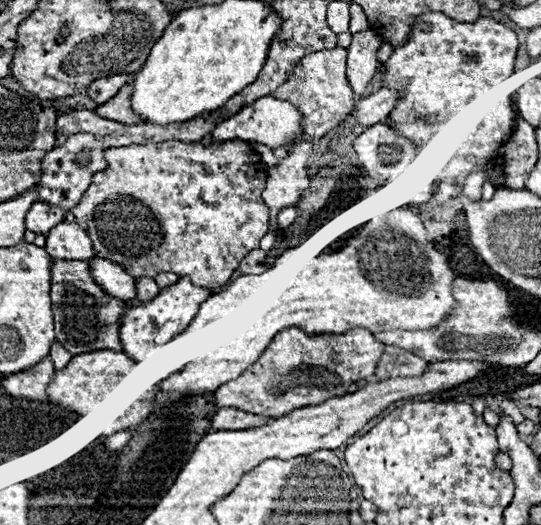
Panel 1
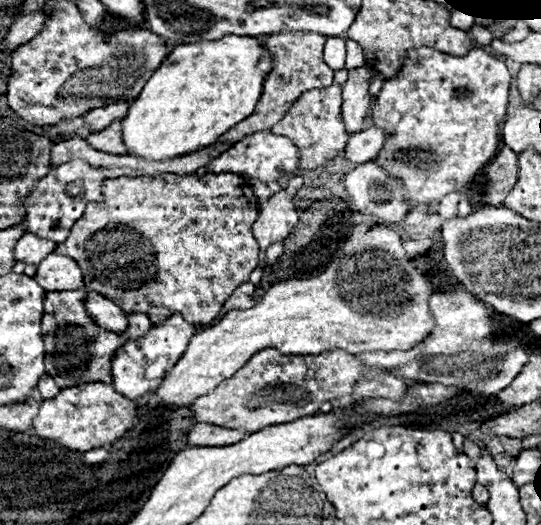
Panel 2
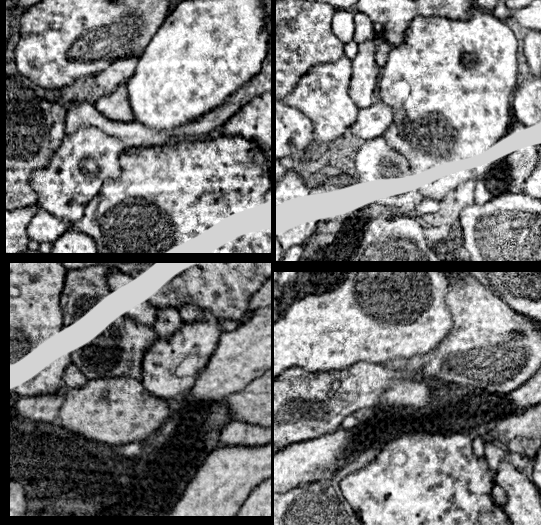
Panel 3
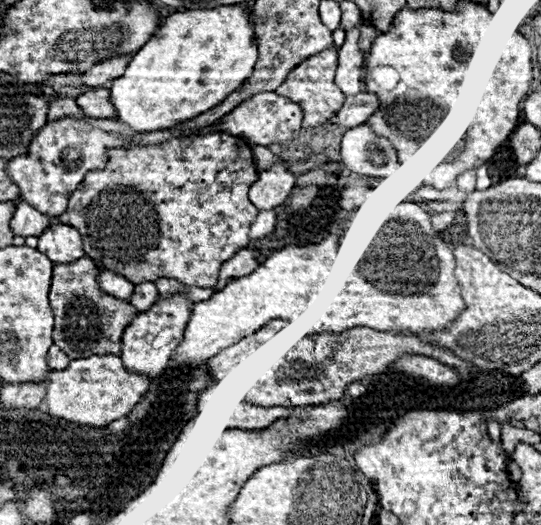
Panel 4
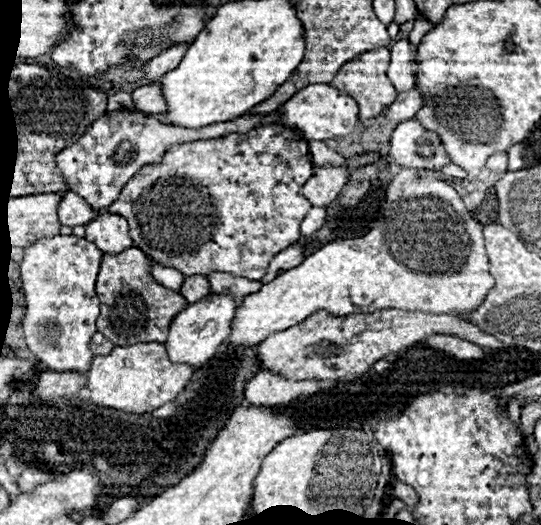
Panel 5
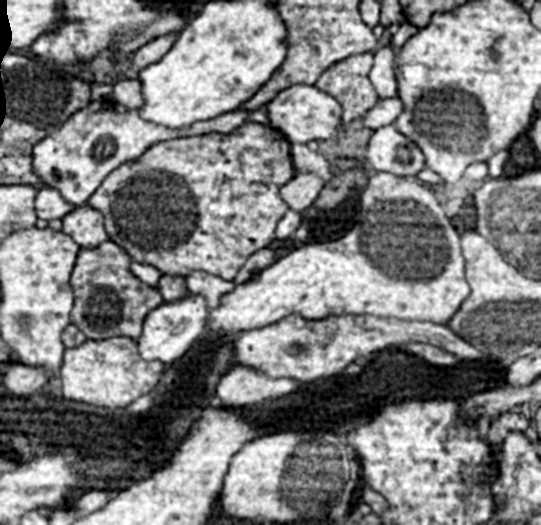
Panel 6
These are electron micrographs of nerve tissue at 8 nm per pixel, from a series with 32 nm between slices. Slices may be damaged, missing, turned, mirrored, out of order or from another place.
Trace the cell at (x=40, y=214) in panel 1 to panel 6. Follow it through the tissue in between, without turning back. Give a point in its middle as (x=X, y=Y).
(x=50, y=206)

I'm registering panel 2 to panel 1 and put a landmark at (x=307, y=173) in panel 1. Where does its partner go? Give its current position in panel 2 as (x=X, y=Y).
(x=297, y=205)

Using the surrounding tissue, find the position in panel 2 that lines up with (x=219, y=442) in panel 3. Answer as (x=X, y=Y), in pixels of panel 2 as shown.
(x=186, y=442)

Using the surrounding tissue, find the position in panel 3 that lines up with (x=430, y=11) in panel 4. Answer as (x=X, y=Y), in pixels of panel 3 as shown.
(x=438, y=18)

